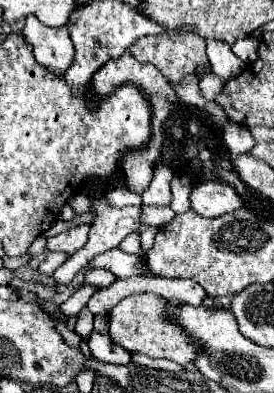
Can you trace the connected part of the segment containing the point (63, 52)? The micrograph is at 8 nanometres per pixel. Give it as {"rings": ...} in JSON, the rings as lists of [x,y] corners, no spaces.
{"rings":[[[26,17],[20,35],[28,45],[32,45],[32,55],[40,67],[54,75],[66,73],[74,59],[74,47],[66,27],[48,27],[36,17]]]}

